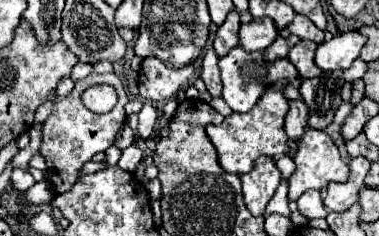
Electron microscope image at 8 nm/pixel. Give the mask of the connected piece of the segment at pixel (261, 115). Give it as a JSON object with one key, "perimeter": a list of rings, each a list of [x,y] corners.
{"perimeter":[[[277,82],[277,84],[269,86],[269,90],[265,90],[265,94],[259,98],[259,102],[257,102],[257,106],[253,106],[253,110],[249,110],[245,114],[233,112],[219,126],[213,126],[213,124],[207,126],[207,136],[213,142],[213,146],[217,148],[219,164],[223,166],[223,170],[227,170],[231,174],[245,174],[245,172],[253,170],[253,162],[259,156],[279,158],[289,152],[289,146],[287,146],[289,138],[283,128],[283,120],[289,110],[289,102],[283,92],[285,92],[285,82]]]}

